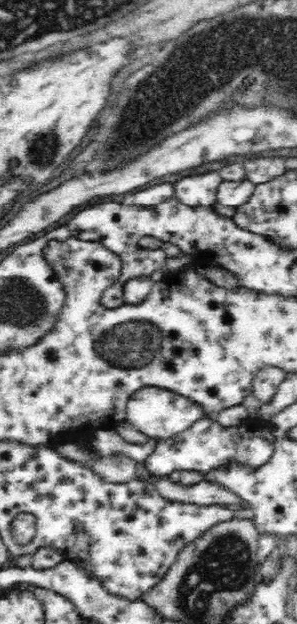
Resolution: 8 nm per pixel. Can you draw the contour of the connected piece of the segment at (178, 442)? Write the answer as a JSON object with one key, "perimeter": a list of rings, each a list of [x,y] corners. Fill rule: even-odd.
{"perimeter":[[[209,416],[197,418],[179,434],[164,441],[157,441],[149,456],[143,461],[152,476],[170,475],[173,470],[199,470],[209,472],[213,466],[225,462],[225,458],[239,458],[251,462],[253,466],[267,462],[273,452],[274,438],[267,428],[247,428],[239,426],[223,426]]]}

